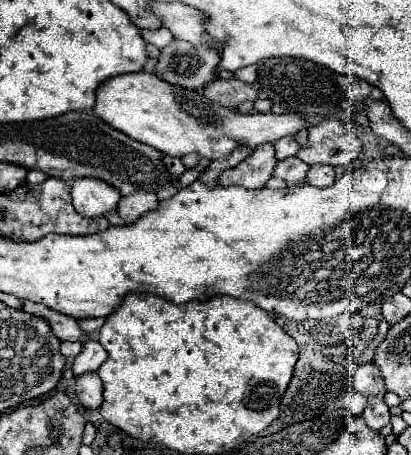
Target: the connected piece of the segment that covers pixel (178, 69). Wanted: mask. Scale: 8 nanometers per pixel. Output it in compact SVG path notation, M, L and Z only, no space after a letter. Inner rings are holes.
M175 39L161 49L155 75L167 83L187 89L203 89L205 83L215 79L219 53L211 47L193 47L187 41Z

